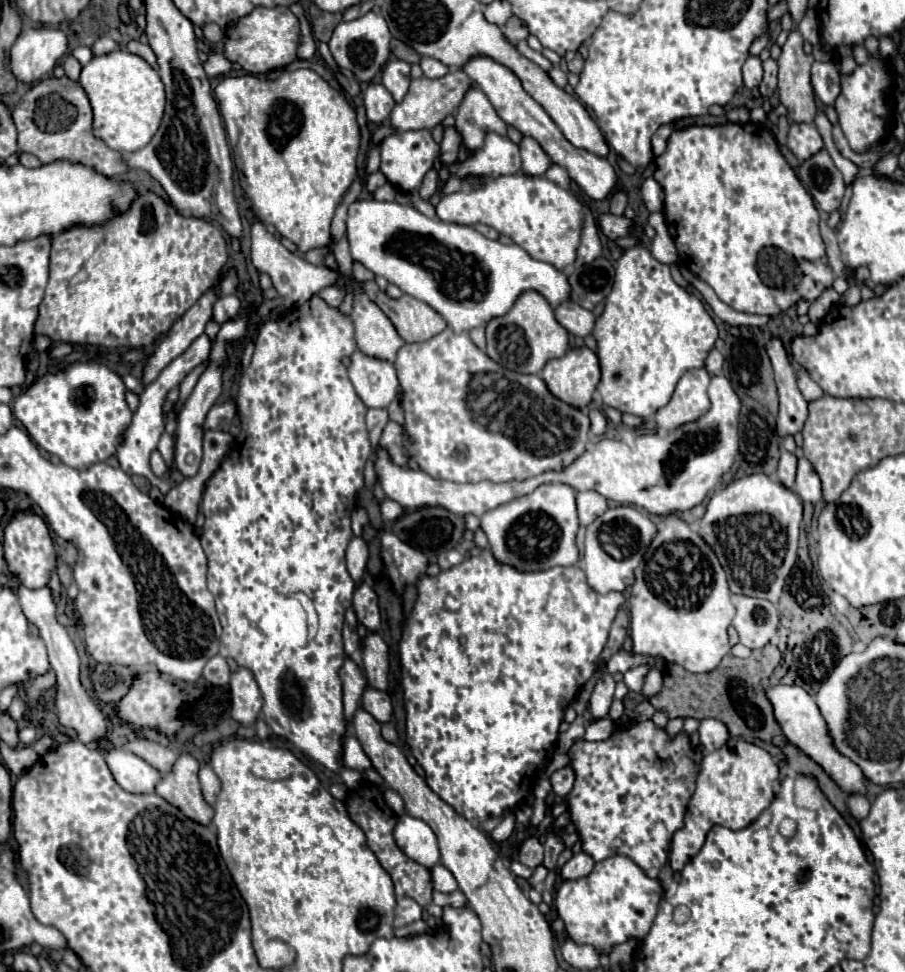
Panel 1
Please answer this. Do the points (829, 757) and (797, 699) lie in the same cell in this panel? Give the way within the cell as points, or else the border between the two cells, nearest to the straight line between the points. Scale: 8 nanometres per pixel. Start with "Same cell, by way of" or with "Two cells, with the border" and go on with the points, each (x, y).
Same cell, by way of (817, 727)

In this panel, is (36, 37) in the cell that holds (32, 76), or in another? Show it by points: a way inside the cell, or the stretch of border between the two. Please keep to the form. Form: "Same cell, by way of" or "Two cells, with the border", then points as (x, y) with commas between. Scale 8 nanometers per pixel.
Same cell, by way of (42, 58)

